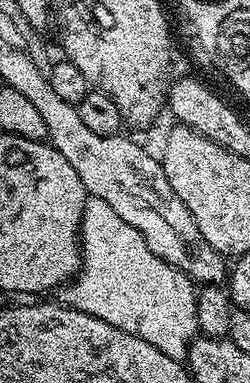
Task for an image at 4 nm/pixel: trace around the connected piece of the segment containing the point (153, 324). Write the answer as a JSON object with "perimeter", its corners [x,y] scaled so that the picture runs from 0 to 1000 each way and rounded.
{"perimeter":[[[344,517],[332,567],[324,569],[324,702],[300,726],[240,762],[240,789],[264,802],[292,802],[352,822],[396,828],[572,890],[588,890],[660,922],[668,932],[724,943],[752,930],[756,901],[792,872],[788,862],[788,762],[768,728],[668,681],[620,671],[588,650],[588,629],[428,525]]]}

